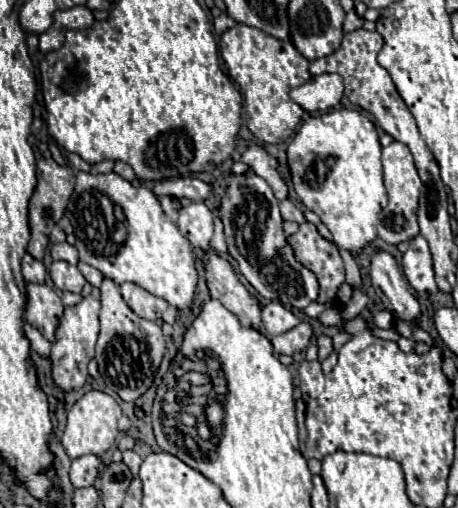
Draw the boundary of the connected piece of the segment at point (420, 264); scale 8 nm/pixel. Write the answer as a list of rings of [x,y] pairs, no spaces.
[[[414,237],[408,245],[408,251],[404,253],[402,259],[402,267],[404,267],[404,275],[408,279],[408,283],[418,291],[426,291],[426,293],[434,293],[438,291],[436,283],[434,283],[434,271],[432,271],[432,259],[430,259],[430,249],[424,237]]]

